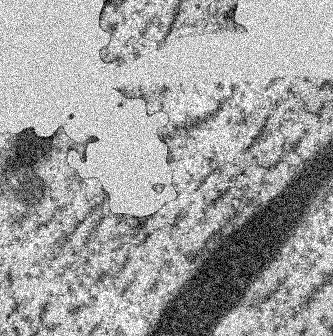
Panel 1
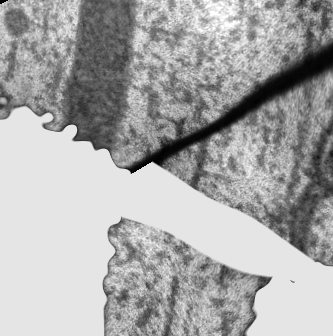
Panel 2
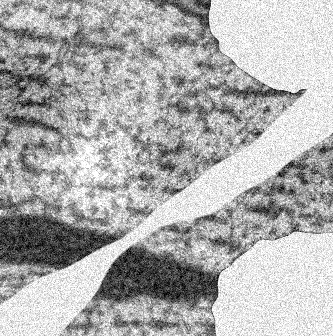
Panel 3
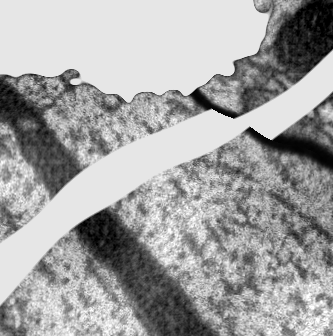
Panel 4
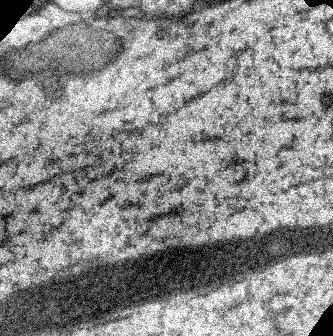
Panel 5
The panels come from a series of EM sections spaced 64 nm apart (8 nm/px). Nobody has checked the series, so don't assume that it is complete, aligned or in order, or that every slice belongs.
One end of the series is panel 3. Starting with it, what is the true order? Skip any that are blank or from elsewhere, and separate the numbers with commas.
3, 2, 1, 5, 4

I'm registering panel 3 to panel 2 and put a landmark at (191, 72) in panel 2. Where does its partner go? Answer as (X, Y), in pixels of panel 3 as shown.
(56, 157)

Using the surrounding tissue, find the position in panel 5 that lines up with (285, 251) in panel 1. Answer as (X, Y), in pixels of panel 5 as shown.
(224, 287)

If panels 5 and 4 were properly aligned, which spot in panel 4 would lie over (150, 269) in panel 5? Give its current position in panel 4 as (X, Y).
(137, 258)

